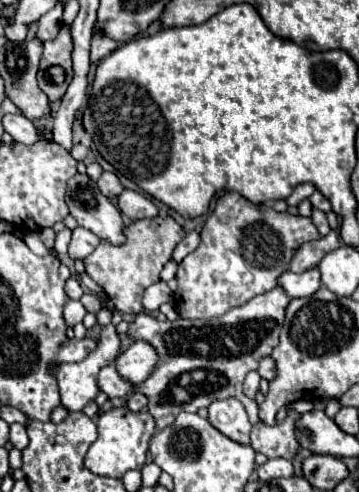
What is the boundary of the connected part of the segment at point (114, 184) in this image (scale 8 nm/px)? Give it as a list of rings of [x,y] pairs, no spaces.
[[[103,172],[101,178],[97,180],[97,186],[99,186],[101,194],[107,198],[117,198],[123,192],[123,186],[113,172]]]

